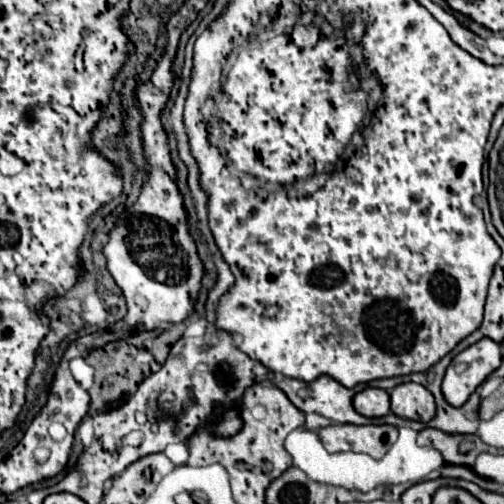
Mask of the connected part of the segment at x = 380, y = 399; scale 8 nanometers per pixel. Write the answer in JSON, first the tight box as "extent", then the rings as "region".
{"extent":[353,387,389,417],"region":[[[365,387],[363,391],[355,393],[353,407],[365,417],[383,417],[389,409],[389,393],[377,387]]]}

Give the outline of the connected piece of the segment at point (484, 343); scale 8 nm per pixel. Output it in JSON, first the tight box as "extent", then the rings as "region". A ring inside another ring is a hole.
{"extent":[443,337,501,407],"region":[[[489,337],[479,339],[457,357],[453,357],[443,377],[443,397],[449,405],[461,407],[483,379],[501,365],[501,345]]]}

